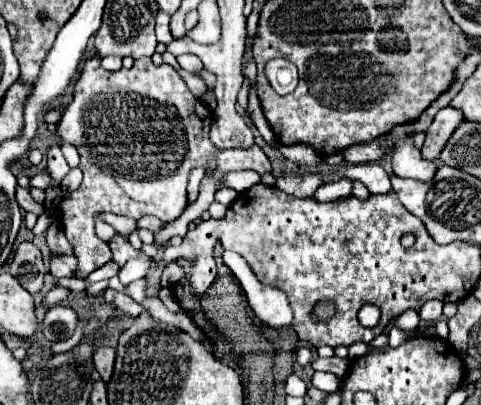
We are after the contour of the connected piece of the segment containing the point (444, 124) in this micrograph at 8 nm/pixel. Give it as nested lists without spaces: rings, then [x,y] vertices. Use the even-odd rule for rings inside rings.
[[[447,106],[445,110],[439,110],[431,128],[427,130],[427,138],[425,144],[421,148],[421,154],[425,156],[425,160],[437,160],[443,146],[447,144],[447,140],[451,138],[451,134],[457,130],[457,126],[463,122],[461,112],[457,112],[455,108]]]

